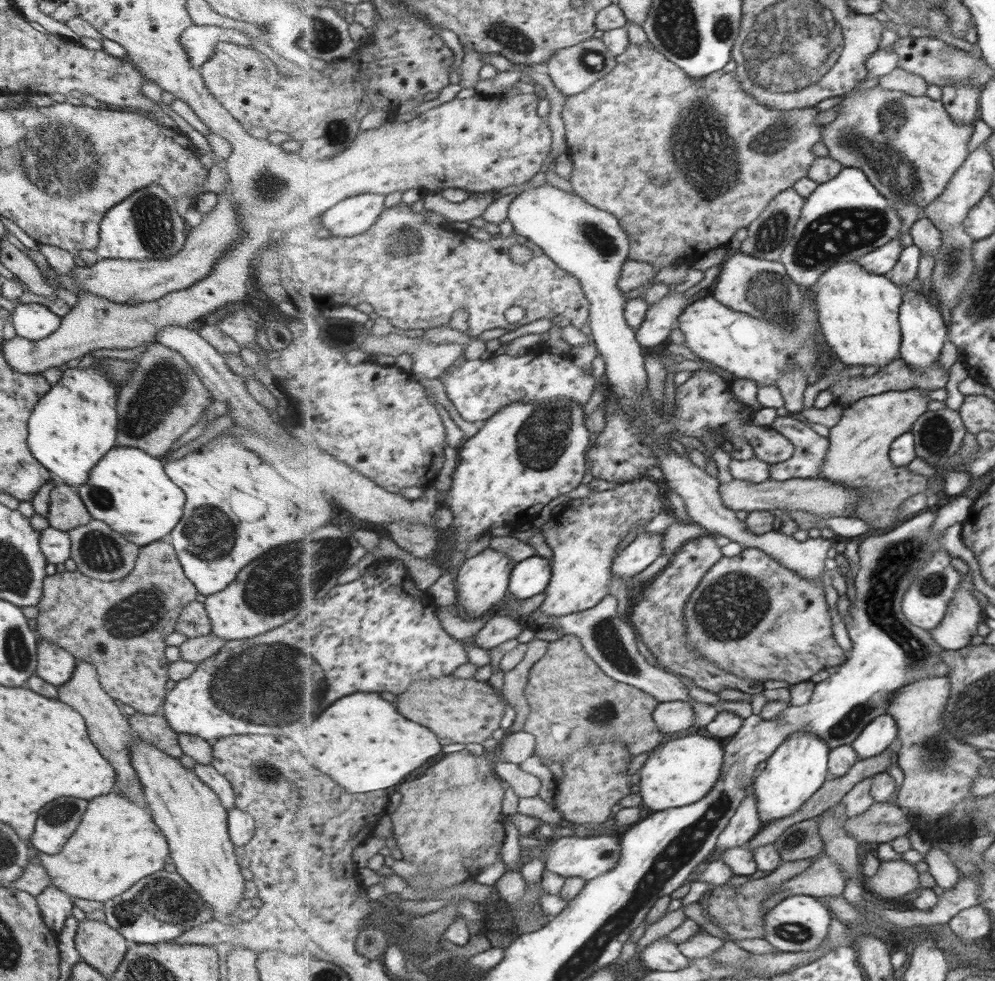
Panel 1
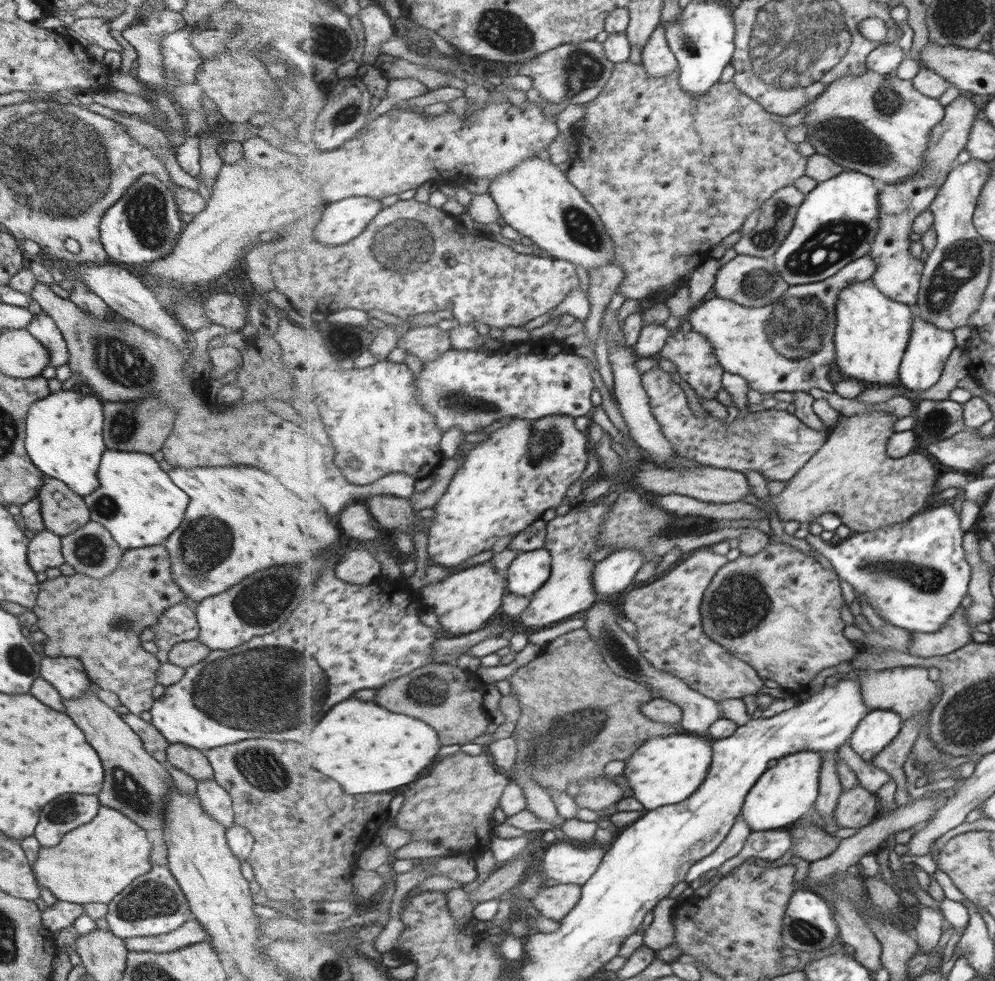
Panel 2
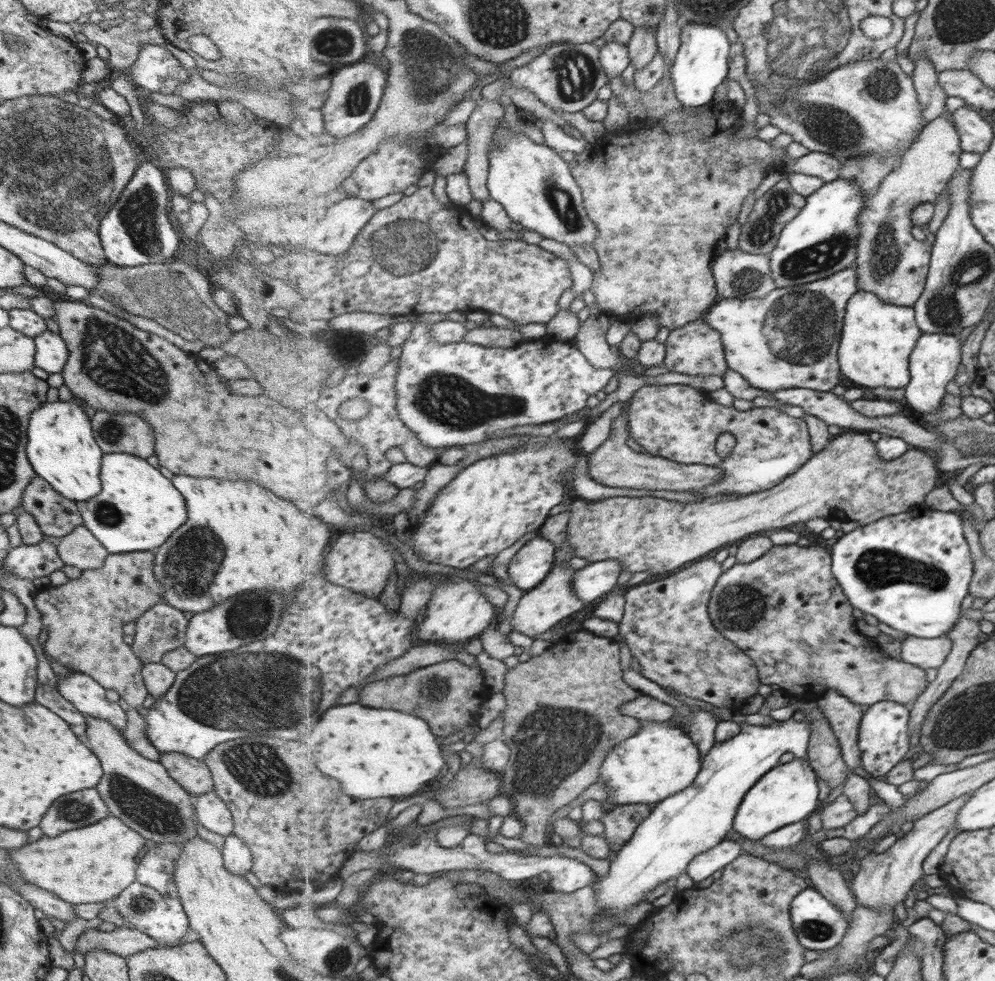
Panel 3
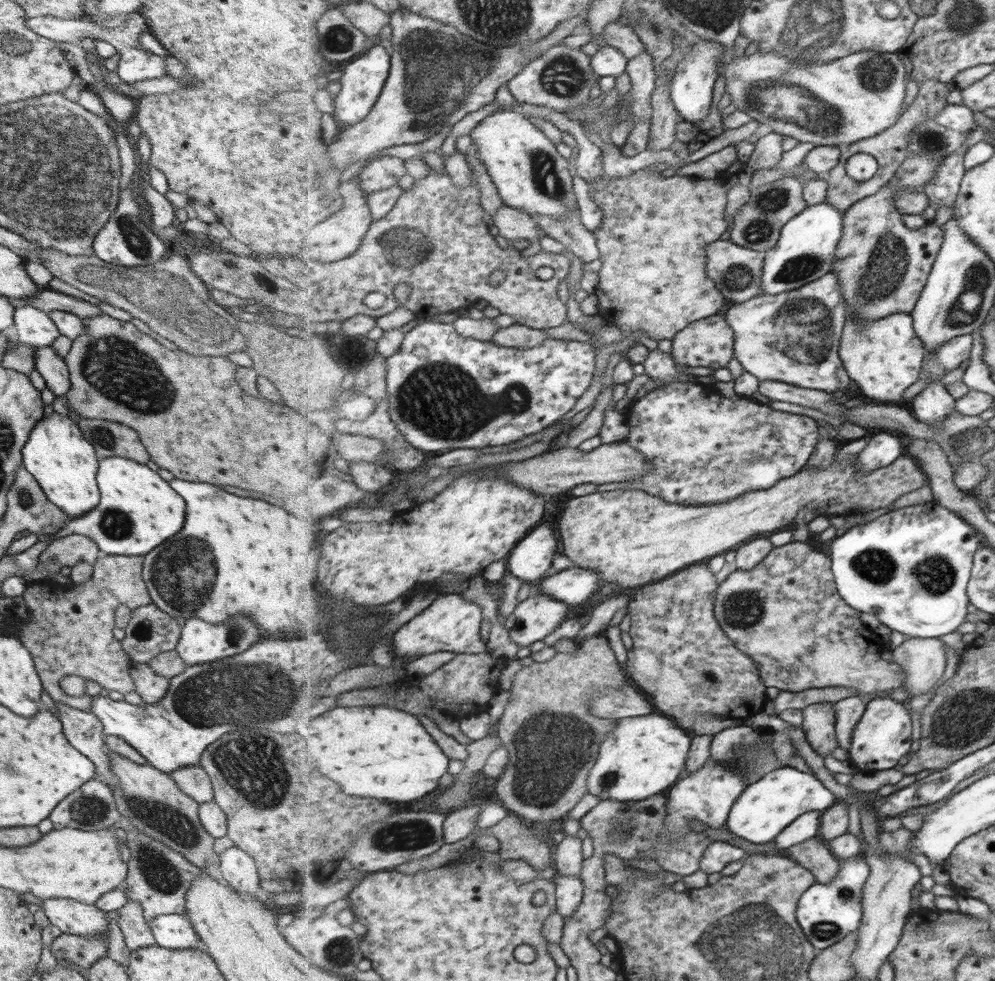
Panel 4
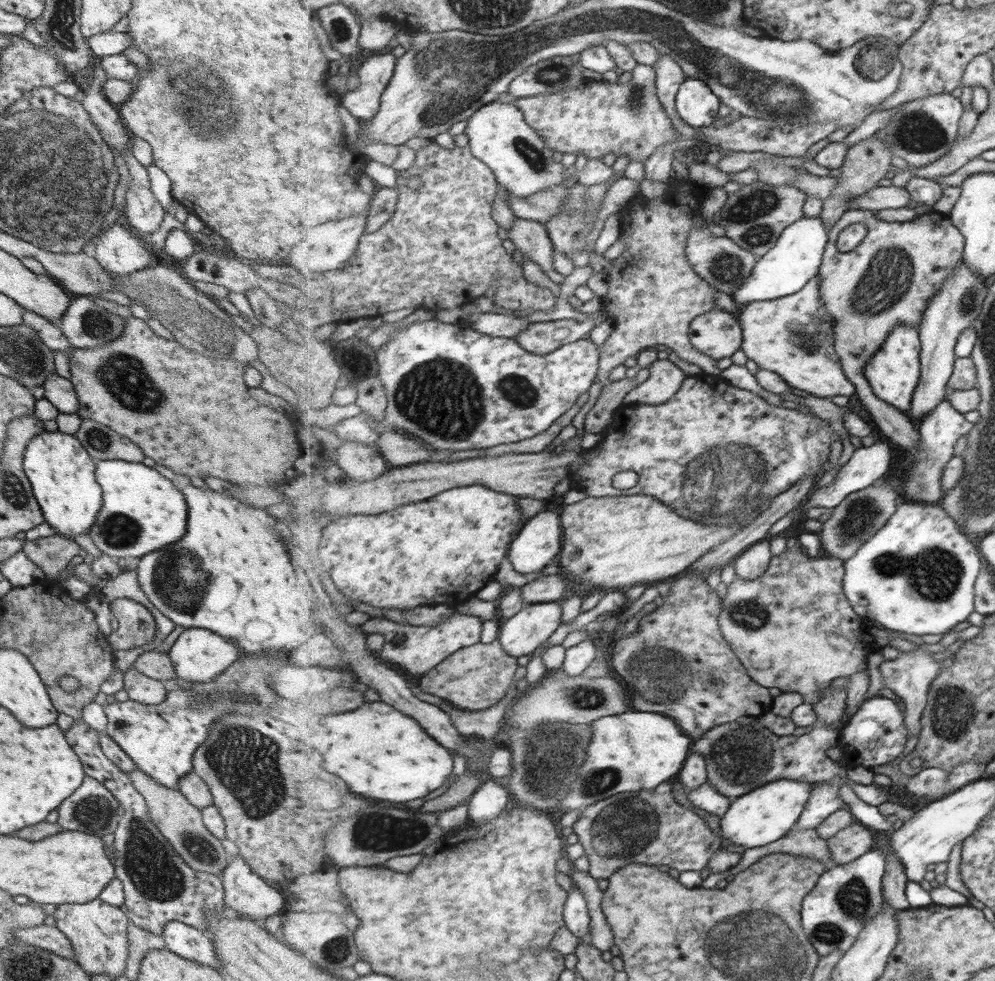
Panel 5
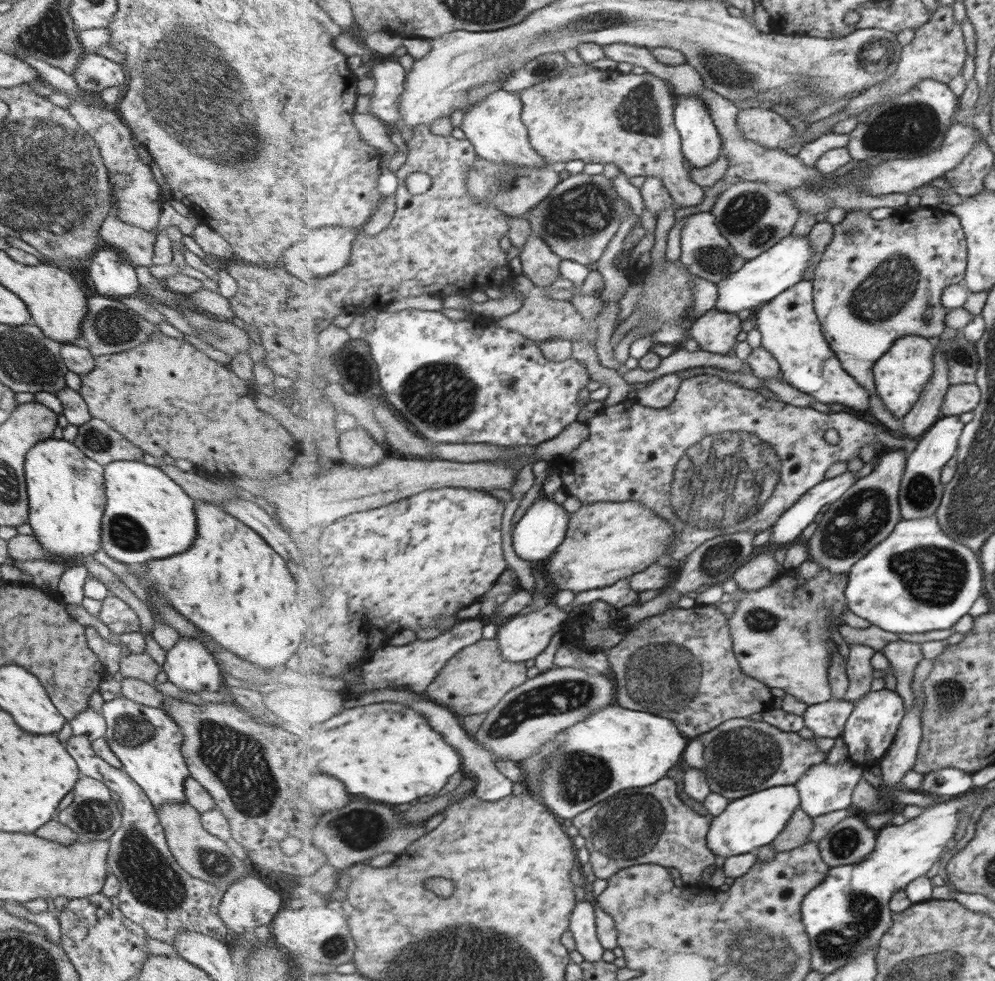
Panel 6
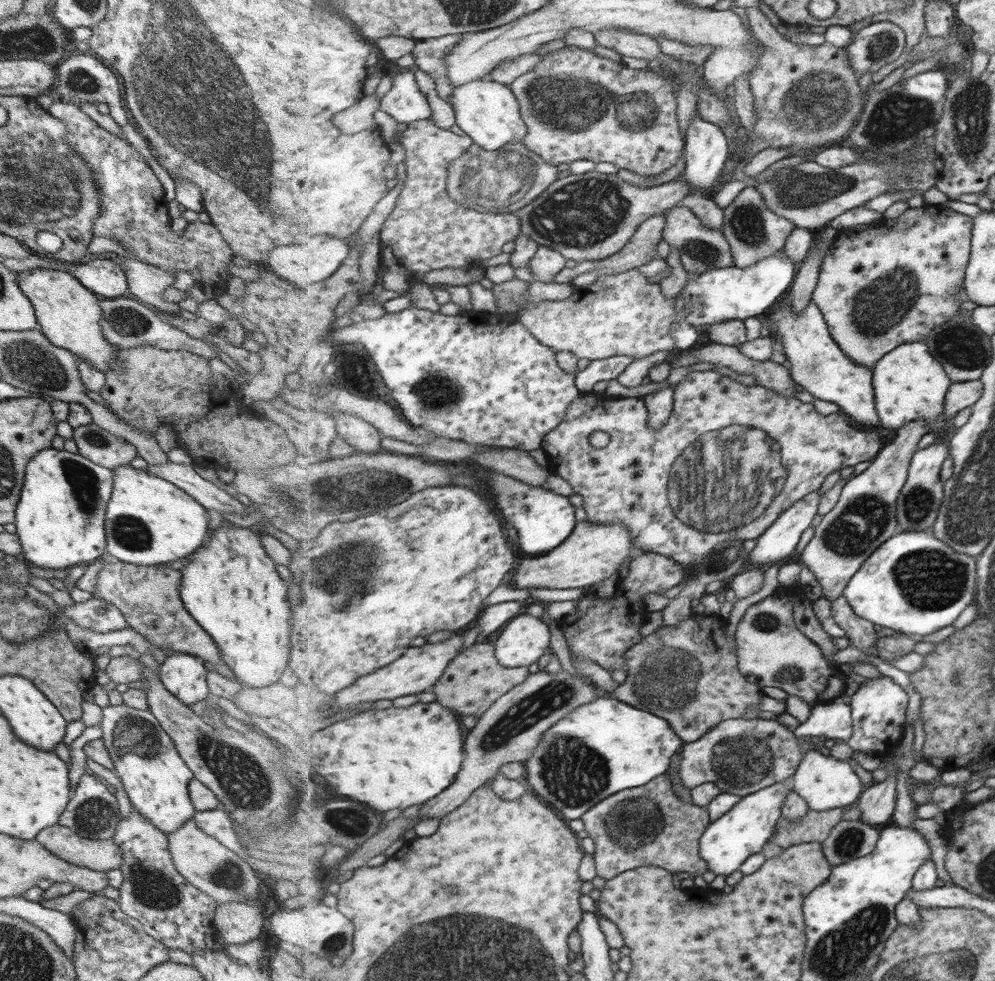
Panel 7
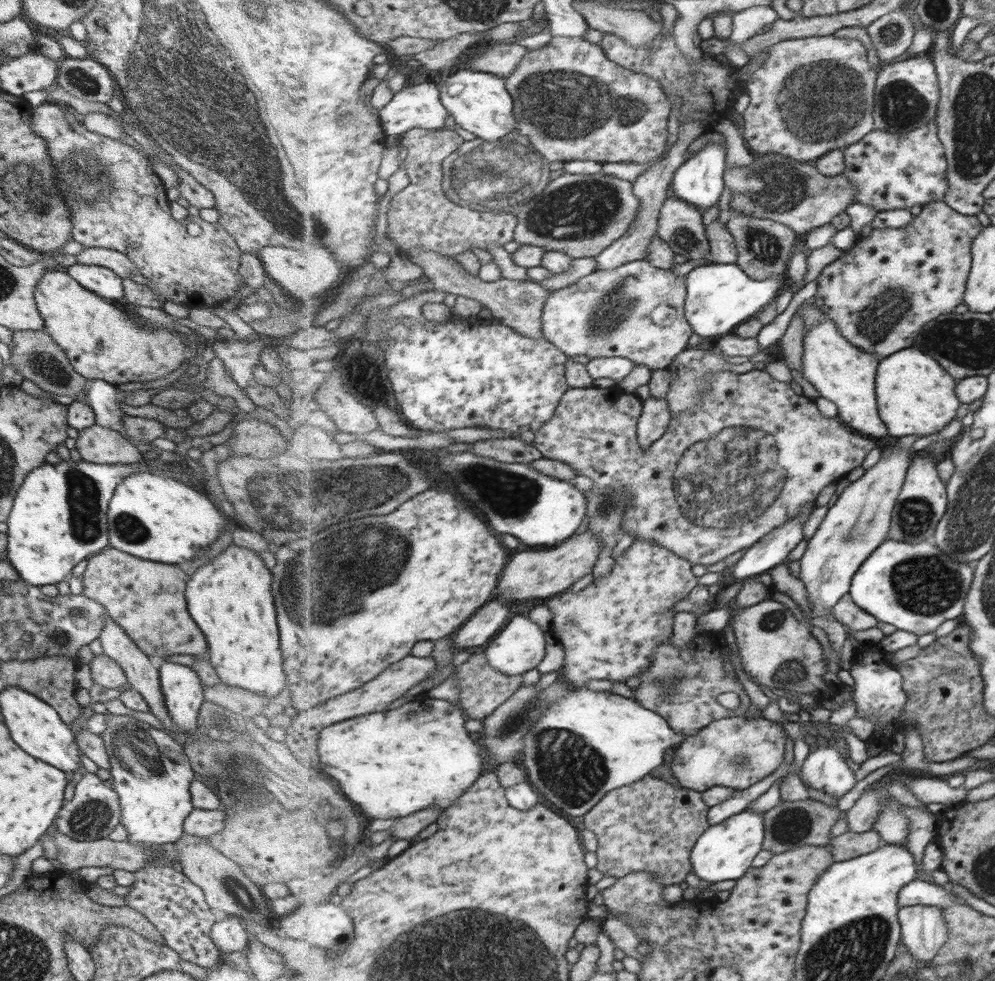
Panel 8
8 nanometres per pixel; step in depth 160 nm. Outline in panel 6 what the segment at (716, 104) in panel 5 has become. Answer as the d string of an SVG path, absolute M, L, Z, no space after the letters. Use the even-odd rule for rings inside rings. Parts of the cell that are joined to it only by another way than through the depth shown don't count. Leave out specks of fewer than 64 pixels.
M678 95L673 120L681 134L681 152L692 168L705 168L718 161L723 154L722 135L701 97Z

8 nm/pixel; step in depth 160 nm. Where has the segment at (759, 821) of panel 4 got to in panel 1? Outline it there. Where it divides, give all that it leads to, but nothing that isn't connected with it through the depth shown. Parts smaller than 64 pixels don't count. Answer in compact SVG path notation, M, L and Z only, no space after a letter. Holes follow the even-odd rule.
M809 731L795 733L766 760L766 767L754 780L759 818L763 824L797 814L830 778L830 746Z

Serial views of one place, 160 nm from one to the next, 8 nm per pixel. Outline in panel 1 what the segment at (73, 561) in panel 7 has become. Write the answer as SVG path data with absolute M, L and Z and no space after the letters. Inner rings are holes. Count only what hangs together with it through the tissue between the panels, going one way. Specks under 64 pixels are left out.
M93 365L88 368L69 368L59 380L34 404L27 422L27 450L59 483L77 487L87 482L91 468L115 446L117 386Z

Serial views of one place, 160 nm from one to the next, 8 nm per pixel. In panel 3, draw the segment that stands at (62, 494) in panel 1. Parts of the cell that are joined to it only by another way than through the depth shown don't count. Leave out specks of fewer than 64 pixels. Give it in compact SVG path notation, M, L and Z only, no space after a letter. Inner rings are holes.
M37 475L23 489L21 498L21 508L33 517L46 538L60 538L82 524L75 502L61 497Z

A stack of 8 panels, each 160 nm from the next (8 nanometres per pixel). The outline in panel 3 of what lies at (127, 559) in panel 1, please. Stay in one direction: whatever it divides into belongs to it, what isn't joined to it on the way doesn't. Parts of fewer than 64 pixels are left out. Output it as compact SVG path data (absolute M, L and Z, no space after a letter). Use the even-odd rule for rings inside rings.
M83 524L76 526L57 541L56 553L62 564L74 566L79 570L99 568L108 555L103 545Z

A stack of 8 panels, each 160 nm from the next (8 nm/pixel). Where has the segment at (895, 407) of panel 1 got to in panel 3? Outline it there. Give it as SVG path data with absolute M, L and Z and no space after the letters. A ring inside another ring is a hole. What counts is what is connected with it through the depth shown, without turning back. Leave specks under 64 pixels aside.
M846 430L833 437L833 442L825 446L823 452L814 454L805 465L785 481L769 490L725 499L709 504L683 503L665 500L654 496L631 497L627 495L605 498L593 503L579 498L571 503L570 517L566 527L569 542L575 547L576 556L589 562L599 562L607 558L621 560L625 571L651 572L663 574L683 568L687 562L699 560L702 556L712 556L717 550L730 545L735 540L747 538L749 534L761 530L784 529L791 524L809 522L814 518L837 519L843 522L855 520L859 526L877 522L880 518L909 512L913 506L925 502L927 495L939 484L940 469L927 450L909 450L903 456L888 461L879 456L878 447L868 432Z

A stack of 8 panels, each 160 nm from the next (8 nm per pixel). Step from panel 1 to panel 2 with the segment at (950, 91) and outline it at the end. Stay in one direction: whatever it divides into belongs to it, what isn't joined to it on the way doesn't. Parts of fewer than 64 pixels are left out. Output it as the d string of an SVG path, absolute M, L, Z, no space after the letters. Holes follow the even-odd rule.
M959 94L946 106L946 117L931 134L924 170L899 184L886 184L880 192L880 229L869 254L878 262L878 271L872 279L878 289L889 298L895 299L895 302L903 302L911 307L918 305L919 293L922 292L923 287L922 274L925 263L910 254L914 222L922 212L930 208L942 184L947 180L948 174L957 165L961 151L967 146L968 134L977 112L969 95Z

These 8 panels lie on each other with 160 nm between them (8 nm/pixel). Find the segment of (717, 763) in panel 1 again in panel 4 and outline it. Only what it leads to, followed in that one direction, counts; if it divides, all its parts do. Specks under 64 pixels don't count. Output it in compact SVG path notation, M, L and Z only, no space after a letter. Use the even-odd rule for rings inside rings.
M655 712L643 716L618 719L617 726L611 732L611 736L603 742L601 754L591 769L588 778L588 786L591 795L601 801L615 800L620 802L646 801L657 794L667 794L681 779L681 774L687 770L687 759L692 747L691 733L683 729L675 718Z

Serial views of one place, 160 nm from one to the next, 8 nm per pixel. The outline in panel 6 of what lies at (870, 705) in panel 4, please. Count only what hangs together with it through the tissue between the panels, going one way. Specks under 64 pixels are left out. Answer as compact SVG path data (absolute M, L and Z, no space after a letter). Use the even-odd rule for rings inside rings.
M881 689L880 691L869 691L855 701L855 708L846 724L846 729L842 734L845 744L850 754L850 759L861 762L871 762L871 760L881 761L894 744L898 730L902 726L902 720L906 717L906 703L902 695L897 690L891 691Z

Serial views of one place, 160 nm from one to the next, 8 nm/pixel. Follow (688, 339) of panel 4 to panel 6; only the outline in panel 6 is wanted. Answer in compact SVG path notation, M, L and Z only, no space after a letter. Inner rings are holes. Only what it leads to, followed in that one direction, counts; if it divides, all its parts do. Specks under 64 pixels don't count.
M715 306L700 316L690 328L691 338L695 340L703 351L727 354L737 345L737 336L743 332L741 318L737 314L719 312Z

